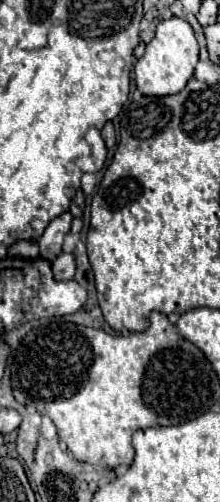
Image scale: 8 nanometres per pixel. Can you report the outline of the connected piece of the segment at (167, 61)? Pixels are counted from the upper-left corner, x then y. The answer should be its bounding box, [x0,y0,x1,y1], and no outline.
[135,16,199,96]

